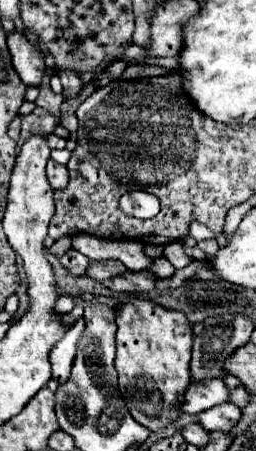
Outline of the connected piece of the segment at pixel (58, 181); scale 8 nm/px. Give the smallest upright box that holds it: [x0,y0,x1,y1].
[47,159,69,189]

